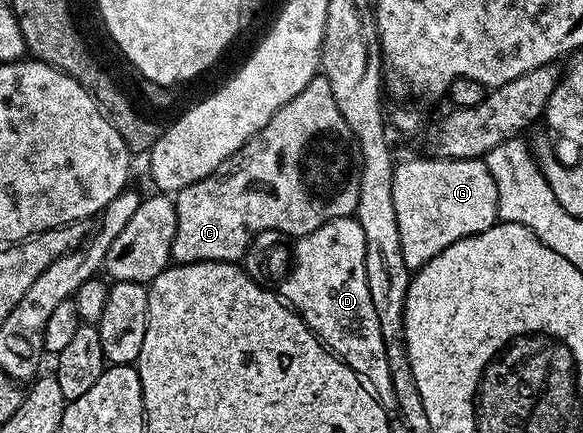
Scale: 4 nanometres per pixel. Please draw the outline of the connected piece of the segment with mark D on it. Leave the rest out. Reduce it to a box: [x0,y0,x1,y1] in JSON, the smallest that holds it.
[278,224,397,410]

